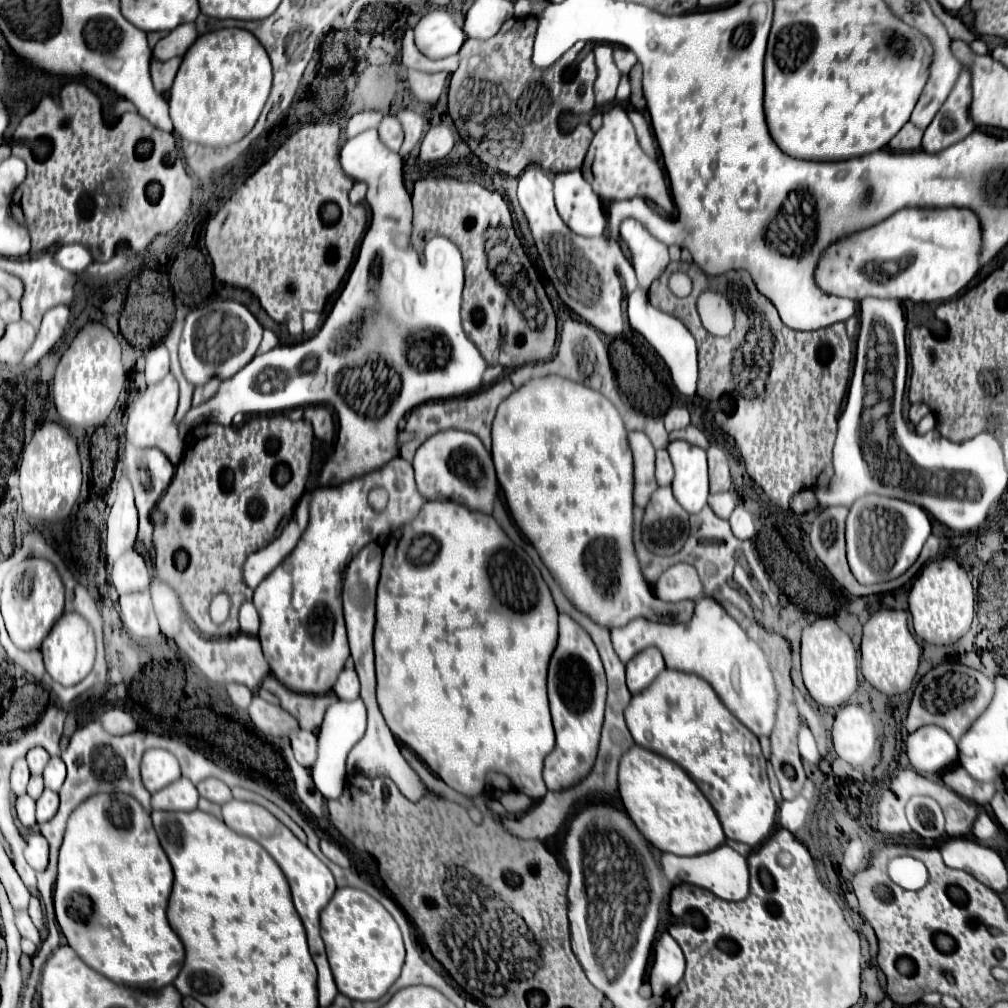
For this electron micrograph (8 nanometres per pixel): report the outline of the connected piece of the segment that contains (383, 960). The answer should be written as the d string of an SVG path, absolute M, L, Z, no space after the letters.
M343 887L343 889L335 891L333 899L321 911L321 939L325 941L325 949L327 949L327 957L329 957L329 965L331 965L337 989L339 989L339 993L347 995L349 999L377 1001L379 997L383 997L389 991L389 987L399 977L399 971L401 971L403 959L405 959L401 931L399 931L395 919L389 915L389 911L377 899L373 899L369 893L365 893L361 889Z

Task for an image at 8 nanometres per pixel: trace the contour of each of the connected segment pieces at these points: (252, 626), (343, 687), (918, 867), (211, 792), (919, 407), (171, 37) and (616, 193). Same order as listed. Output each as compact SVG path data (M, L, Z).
M245 603L239 611L240 631L243 633L251 633L257 635L260 627L260 618L253 607L253 603Z
M351 663L341 671L333 691L343 701L355 701L359 697L359 679L357 679L357 673L351 667Z
M911 855L895 857L889 863L889 877L903 889L921 889L927 883L927 867Z
M209 777L209 779L203 779L201 783L197 783L197 791L199 791L201 797L205 797L205 799L209 799L213 803L219 803L219 805L233 799L231 789L223 781L219 781L215 777Z
M913 403L911 409L909 409L909 421L911 421L913 425L917 425L927 413L929 413L929 407L927 407L925 403Z
M193 23L179 25L153 47L151 57L157 61L169 61L173 57L181 57L185 55L185 51L191 47L195 39L197 39L197 29Z
M615 105L603 113L603 125L591 141L591 147L587 151L581 171L583 171L583 177L587 179L587 183L605 203L641 197L641 199L653 201L663 211L673 213L673 199L669 195L665 175L663 175L659 163L655 159L651 159L649 155L645 155L643 149L639 147L635 129L621 105Z

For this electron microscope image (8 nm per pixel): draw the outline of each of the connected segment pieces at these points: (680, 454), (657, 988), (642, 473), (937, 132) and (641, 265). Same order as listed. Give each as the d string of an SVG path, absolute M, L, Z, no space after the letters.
M673 441L667 445L667 453L675 467L671 483L675 499L679 499L679 505L689 513L699 513L707 505L709 495L705 451L687 441Z
M663 933L655 943L655 963L649 973L649 983L653 987L653 995L665 993L669 987L675 987L685 971L685 957L679 943Z
M641 431L629 433L629 447L633 451L633 503L637 509L643 509L657 489L655 483L656 453L649 437Z
M963 67L947 101L941 105L935 119L925 129L923 149L927 153L939 153L947 149L949 145L965 139L975 129L975 123L969 117L969 105L971 105L971 71Z
M623 219L619 233L631 251L631 263L637 273L639 287L649 289L649 285L665 271L669 263L667 247L635 219Z

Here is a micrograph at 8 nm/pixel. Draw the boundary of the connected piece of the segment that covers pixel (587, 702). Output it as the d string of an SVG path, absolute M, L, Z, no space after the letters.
M565 613L559 615L559 645L549 663L547 689L557 743L543 761L543 781L547 791L563 791L585 779L595 763L607 693L603 663L593 639Z

